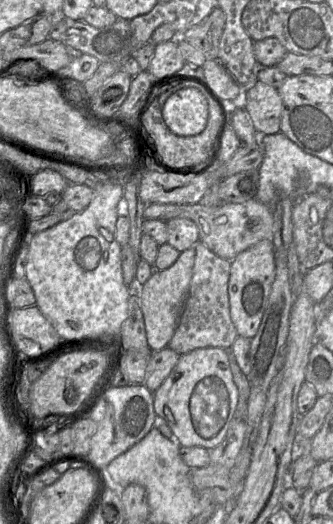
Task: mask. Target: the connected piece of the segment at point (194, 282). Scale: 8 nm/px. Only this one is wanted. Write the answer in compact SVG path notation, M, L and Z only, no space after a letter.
M200 241L195 245L195 251L188 297L182 308L179 325L168 344L178 354L205 347L230 349L238 337L229 308L228 281L231 261L217 256Z

